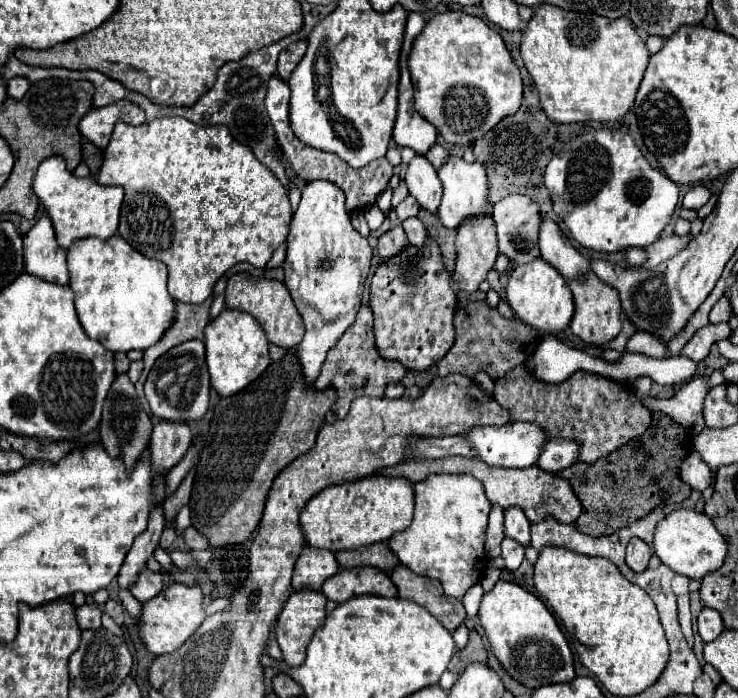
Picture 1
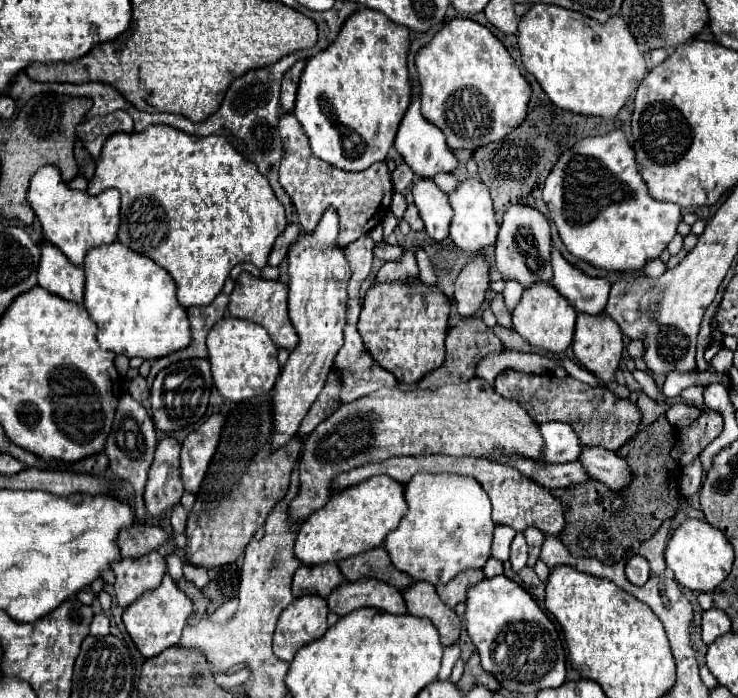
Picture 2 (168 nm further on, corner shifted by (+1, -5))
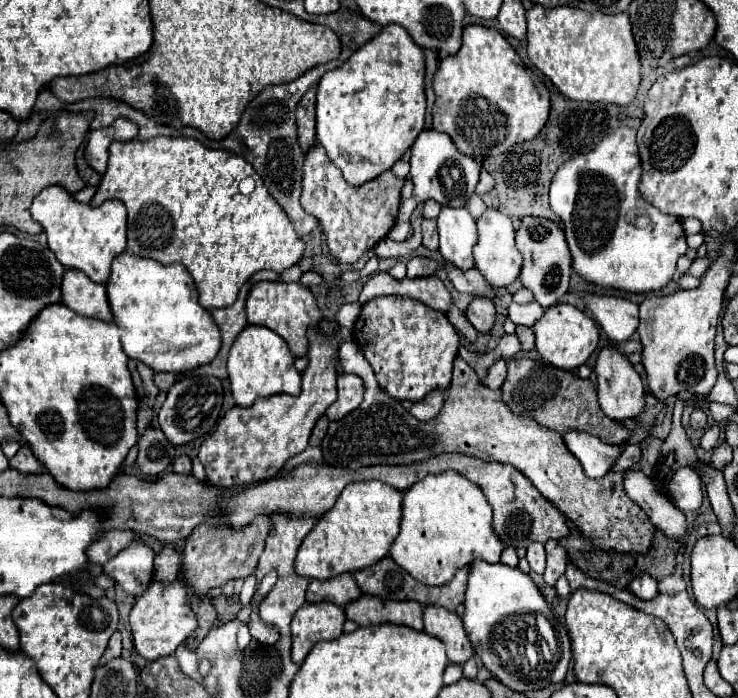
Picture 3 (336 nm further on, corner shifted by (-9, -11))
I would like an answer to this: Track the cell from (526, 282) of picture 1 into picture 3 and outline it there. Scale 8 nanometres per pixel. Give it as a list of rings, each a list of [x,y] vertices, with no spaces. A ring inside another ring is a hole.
[[[558,303],[556,307],[550,307],[544,317],[534,325],[536,333],[536,349],[540,357],[548,363],[552,363],[558,369],[578,369],[588,361],[588,357],[598,349],[600,343],[600,333],[592,317],[584,315],[580,309],[574,305]]]

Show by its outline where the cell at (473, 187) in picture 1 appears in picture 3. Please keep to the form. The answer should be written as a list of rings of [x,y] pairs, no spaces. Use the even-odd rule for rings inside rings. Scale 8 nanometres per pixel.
[[[486,209],[486,213],[476,223],[478,223],[478,235],[480,235],[480,241],[474,247],[476,269],[486,277],[490,285],[510,287],[520,277],[520,269],[522,269],[522,255],[514,243],[516,231],[514,231],[512,219],[500,213],[498,209]]]

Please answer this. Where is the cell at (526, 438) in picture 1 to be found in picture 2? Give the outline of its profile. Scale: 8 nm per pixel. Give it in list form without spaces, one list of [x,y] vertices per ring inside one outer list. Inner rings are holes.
[[[548,421],[538,425],[544,439],[540,457],[546,463],[568,463],[574,461],[580,453],[580,441],[568,423]]]

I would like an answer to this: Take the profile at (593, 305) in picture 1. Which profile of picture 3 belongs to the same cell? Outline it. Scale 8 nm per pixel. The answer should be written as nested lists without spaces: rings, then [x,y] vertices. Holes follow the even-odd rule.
[[[604,347],[598,353],[596,359],[596,377],[598,377],[598,401],[602,411],[616,421],[626,421],[626,419],[636,419],[644,413],[646,407],[646,393],[640,375],[634,371],[634,367],[628,363],[628,359],[616,349],[616,347]]]

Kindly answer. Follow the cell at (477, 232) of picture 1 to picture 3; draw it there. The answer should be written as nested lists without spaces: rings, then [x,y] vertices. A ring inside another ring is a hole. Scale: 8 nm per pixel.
[[[486,297],[474,299],[466,309],[466,319],[474,325],[474,329],[478,333],[490,333],[490,329],[494,325],[494,319],[496,319],[494,303]]]

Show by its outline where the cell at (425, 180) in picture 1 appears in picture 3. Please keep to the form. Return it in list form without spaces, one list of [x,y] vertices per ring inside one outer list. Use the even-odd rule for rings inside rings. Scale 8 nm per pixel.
[[[442,207],[438,215],[438,233],[440,233],[440,253],[444,261],[454,265],[460,271],[474,267],[472,247],[478,241],[476,221],[468,209]]]

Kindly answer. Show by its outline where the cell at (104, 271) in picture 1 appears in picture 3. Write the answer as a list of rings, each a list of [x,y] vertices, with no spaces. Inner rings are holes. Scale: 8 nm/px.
[[[124,251],[112,265],[106,289],[128,357],[146,363],[156,373],[186,373],[208,365],[218,355],[220,329],[210,311],[198,305],[194,279],[182,265],[162,265]]]

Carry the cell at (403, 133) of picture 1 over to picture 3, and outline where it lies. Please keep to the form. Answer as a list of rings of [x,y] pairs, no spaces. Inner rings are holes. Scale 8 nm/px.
[[[430,129],[430,131],[422,131],[416,143],[412,145],[410,179],[414,183],[414,193],[410,197],[410,203],[400,205],[400,215],[398,215],[400,223],[408,221],[412,211],[428,199],[434,199],[442,207],[466,207],[468,199],[476,191],[480,179],[480,165],[474,159],[460,155],[460,151],[456,151],[456,145],[448,135]]]

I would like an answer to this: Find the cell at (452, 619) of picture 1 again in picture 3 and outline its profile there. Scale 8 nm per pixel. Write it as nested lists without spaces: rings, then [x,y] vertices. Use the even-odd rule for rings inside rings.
[[[426,607],[424,609],[424,631],[428,635],[440,639],[446,645],[450,663],[462,665],[474,655],[472,645],[468,643],[462,619],[444,607]]]

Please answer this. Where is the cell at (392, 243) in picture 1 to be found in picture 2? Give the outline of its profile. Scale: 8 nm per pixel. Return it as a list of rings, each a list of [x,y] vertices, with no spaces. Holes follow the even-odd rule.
[[[402,249],[402,255],[394,261],[386,261],[376,273],[376,281],[406,281],[410,277],[418,277],[418,267],[412,249]]]

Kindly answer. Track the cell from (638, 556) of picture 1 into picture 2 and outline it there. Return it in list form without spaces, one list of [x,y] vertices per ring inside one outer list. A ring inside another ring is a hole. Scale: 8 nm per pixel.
[[[632,555],[626,561],[626,577],[630,579],[630,583],[634,585],[644,585],[650,577],[650,567],[648,561],[642,555]]]

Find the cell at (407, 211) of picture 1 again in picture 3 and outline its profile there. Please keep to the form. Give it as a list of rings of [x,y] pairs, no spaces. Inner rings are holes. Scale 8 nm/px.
[[[422,219],[422,245],[428,249],[438,249],[436,219]]]

